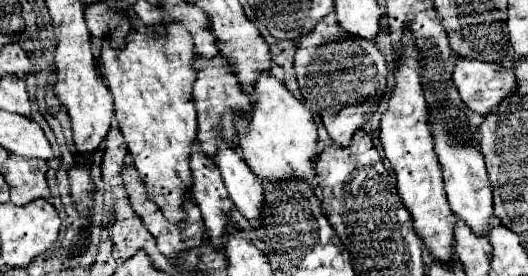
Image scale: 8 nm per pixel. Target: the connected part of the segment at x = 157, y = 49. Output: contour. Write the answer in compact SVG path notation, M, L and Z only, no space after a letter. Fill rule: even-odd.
M180 22L164 28L166 34L158 34L156 28L146 28L144 32L132 30L126 36L124 50L114 50L104 40L100 62L134 166L152 202L160 206L168 222L178 224L186 220L184 200L192 186L190 154L198 126L196 106L192 102L192 78L196 78L192 58L196 58L196 52L192 36Z

